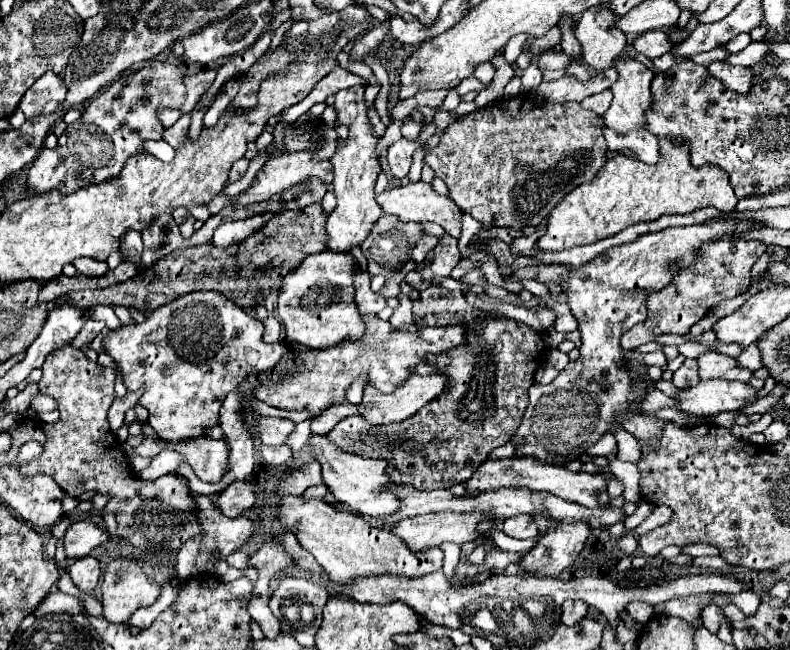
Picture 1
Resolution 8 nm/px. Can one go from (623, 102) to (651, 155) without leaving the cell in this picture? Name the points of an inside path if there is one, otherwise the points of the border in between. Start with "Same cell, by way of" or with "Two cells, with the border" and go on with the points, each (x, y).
Two cells, with the border (605, 126), (608, 126), (611, 129), (611, 132), (616, 132), (619, 136), (627, 136), (631, 132), (641, 132), (641, 130), (647, 130)

